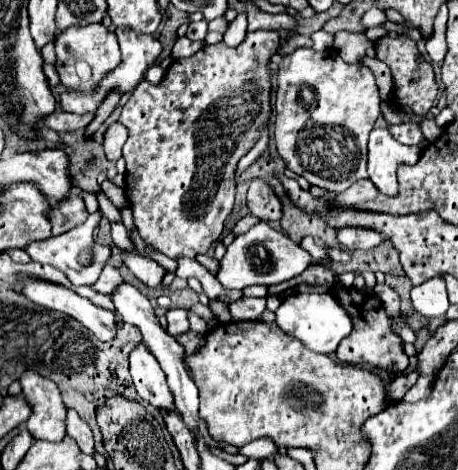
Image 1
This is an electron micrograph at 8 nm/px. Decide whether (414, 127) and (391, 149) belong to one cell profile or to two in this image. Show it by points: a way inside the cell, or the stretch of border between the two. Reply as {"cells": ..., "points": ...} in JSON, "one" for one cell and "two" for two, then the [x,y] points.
{"cells":"two","points":[[387,127],[387,129],[392,133],[392,136],[396,140],[398,140],[398,142],[401,142],[402,144],[408,146],[417,146],[421,149]]}

